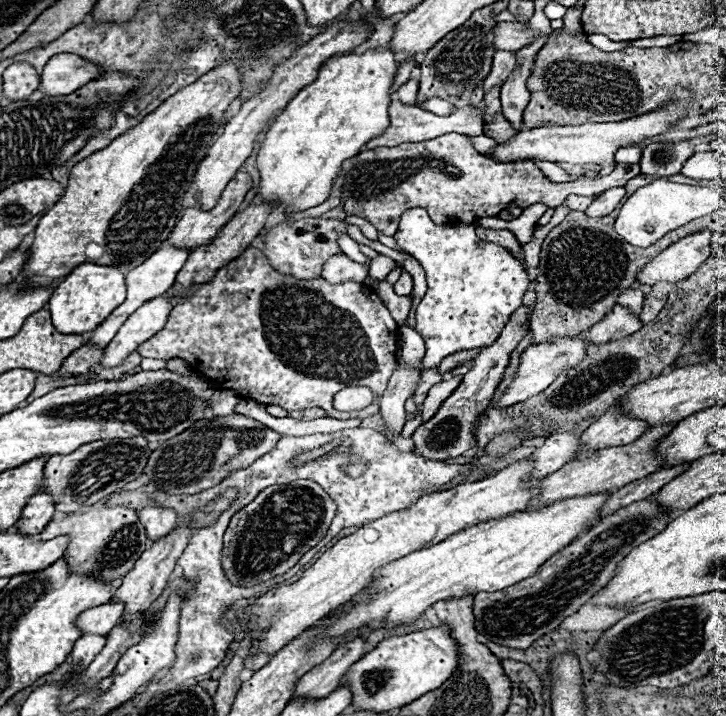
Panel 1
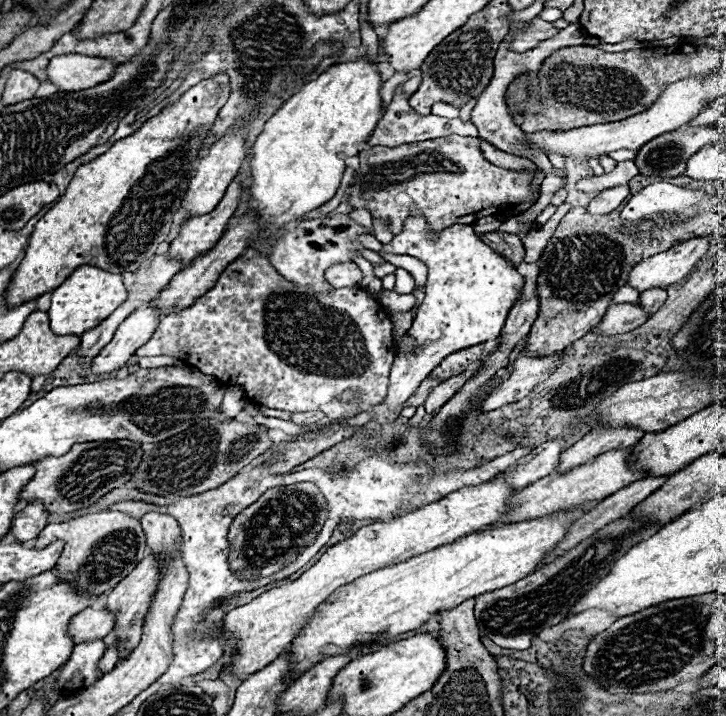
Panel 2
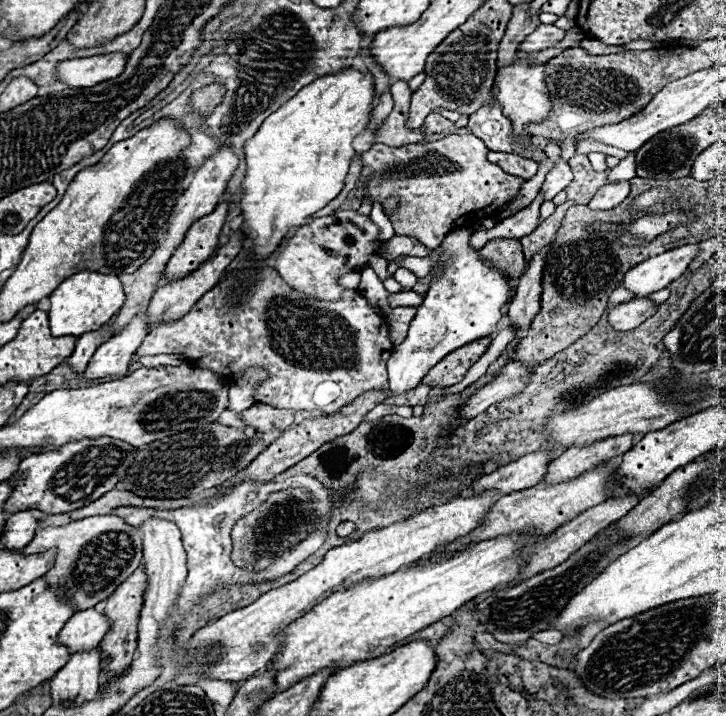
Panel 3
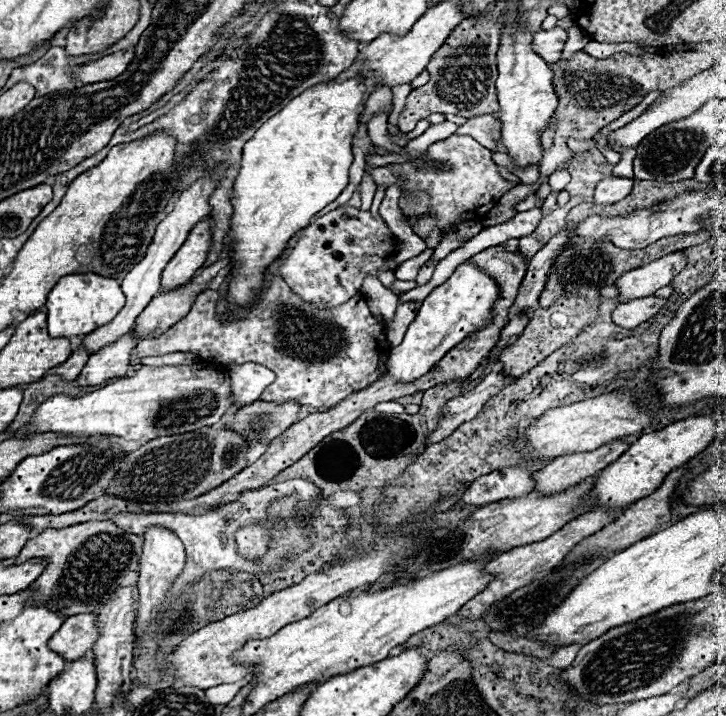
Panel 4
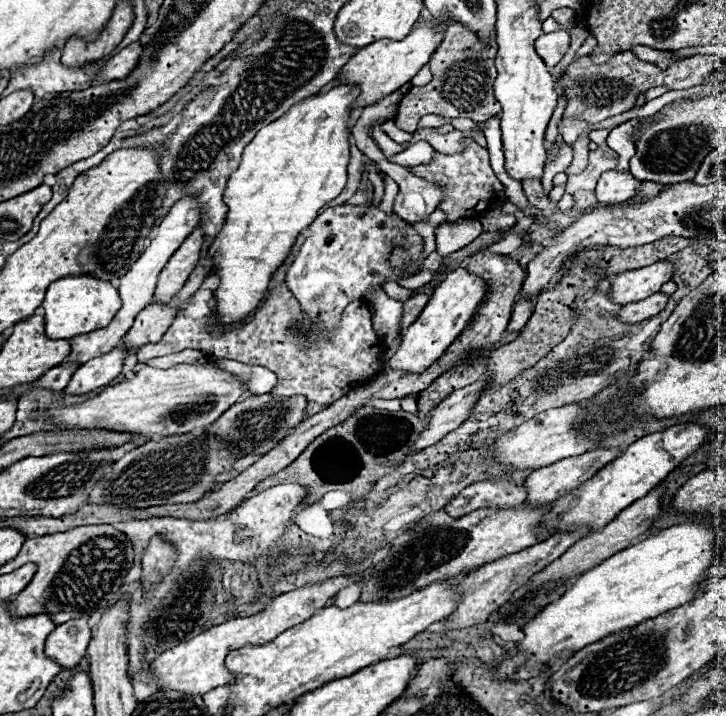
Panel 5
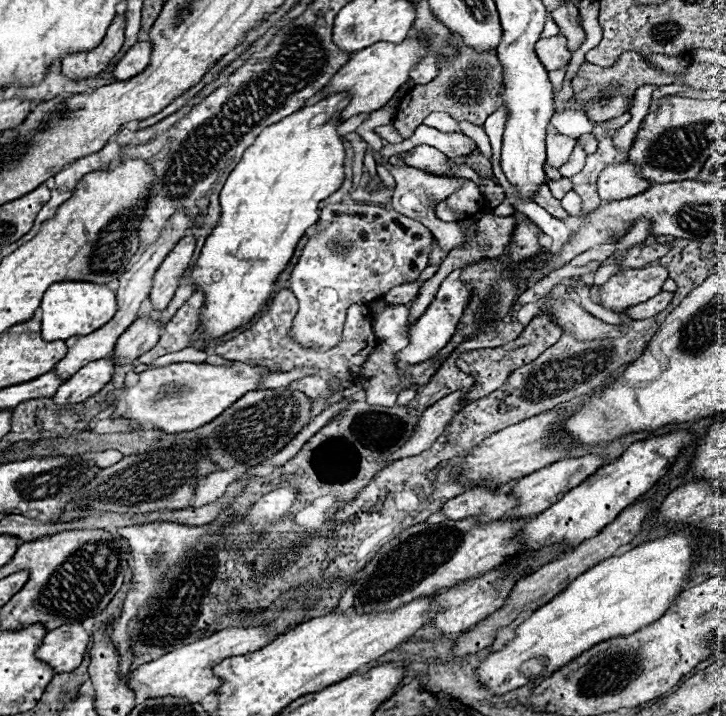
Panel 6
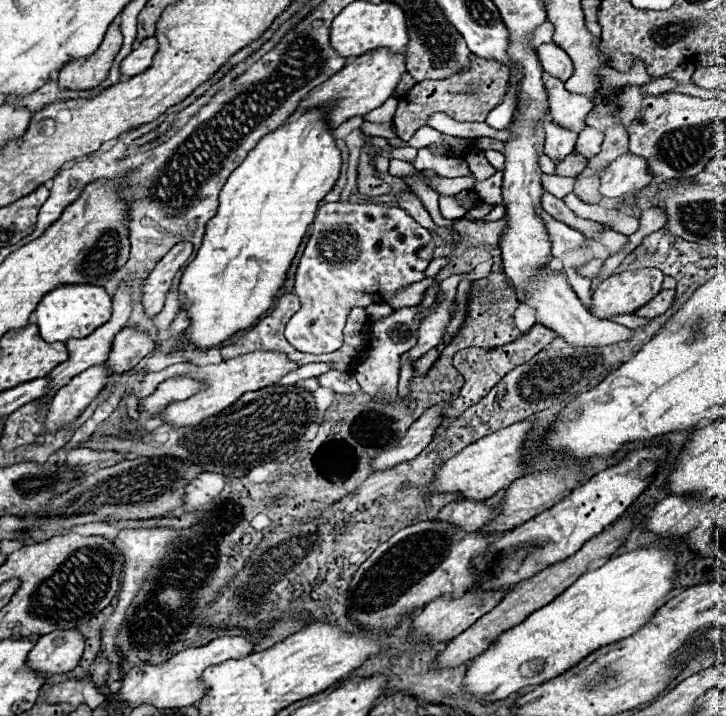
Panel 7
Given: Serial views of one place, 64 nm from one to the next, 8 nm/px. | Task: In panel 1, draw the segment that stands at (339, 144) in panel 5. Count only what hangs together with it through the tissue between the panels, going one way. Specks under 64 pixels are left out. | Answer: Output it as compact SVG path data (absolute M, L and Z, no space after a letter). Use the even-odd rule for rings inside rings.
M390 46L368 48L364 54L346 52L324 62L318 70L316 80L302 88L268 128L266 140L262 142L256 160L260 170L260 198L280 200L280 204L288 206L290 210L304 210L324 202L334 178L340 172L340 164L348 158L354 158L368 140L384 134L384 130L388 128L388 108L392 102L390 86L394 82L396 70L398 66Z

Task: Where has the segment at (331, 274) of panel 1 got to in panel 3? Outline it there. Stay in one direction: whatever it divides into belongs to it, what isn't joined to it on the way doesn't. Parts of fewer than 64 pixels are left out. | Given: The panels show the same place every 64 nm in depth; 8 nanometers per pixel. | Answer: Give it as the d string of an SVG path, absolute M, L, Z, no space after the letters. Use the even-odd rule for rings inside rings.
M344 272L344 274L340 274L338 278L338 284L347 289L356 290L361 281L361 273L360 272Z

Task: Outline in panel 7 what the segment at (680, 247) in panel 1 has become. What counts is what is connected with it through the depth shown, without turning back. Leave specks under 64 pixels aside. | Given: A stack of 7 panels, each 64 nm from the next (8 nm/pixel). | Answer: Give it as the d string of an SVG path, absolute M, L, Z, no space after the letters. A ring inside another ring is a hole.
M658 268L626 270L610 276L594 290L590 312L598 318L632 314L636 308L660 294L662 278L664 272Z

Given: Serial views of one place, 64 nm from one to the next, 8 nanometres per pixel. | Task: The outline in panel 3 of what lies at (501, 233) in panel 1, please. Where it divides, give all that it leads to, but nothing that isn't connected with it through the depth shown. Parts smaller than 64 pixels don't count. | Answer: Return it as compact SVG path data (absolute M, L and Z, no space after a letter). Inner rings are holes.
M494 238L482 248L480 254L500 266L510 278L518 278L520 270L526 266L520 240L516 238Z

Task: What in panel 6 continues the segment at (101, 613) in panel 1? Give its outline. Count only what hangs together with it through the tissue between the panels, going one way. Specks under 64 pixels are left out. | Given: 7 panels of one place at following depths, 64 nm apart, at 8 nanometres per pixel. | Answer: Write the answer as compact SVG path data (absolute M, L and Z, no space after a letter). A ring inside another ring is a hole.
M82 622L64 624L44 636L42 646L36 654L56 672L72 672L82 664L88 642L90 632L84 630Z

